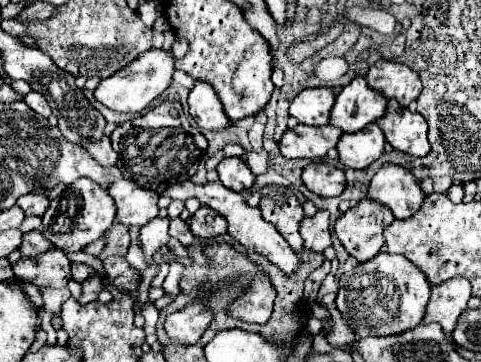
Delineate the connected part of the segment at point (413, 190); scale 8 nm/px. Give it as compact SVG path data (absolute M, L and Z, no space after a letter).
M384 164L372 178L366 198L380 202L392 210L396 218L408 218L414 214L424 200L414 174L396 164Z

